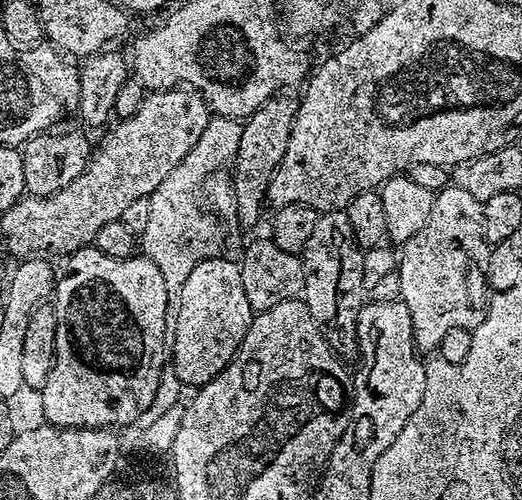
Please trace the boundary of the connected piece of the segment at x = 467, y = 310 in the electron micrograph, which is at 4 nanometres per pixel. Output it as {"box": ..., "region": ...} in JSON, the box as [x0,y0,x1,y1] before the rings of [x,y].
{"box":[397,184,489,351],"region":[[[454,184],[438,191],[425,228],[409,236],[397,254],[401,276],[399,298],[411,312],[415,344],[420,351],[438,351],[449,332],[474,331],[485,320],[489,305],[487,249],[483,202]]]}

